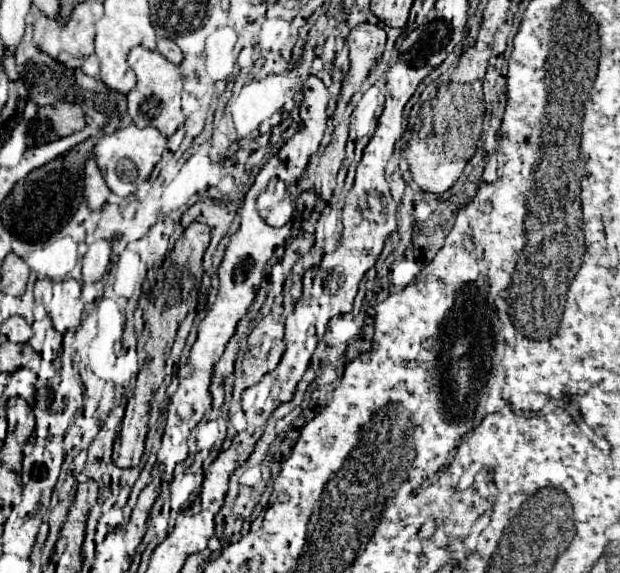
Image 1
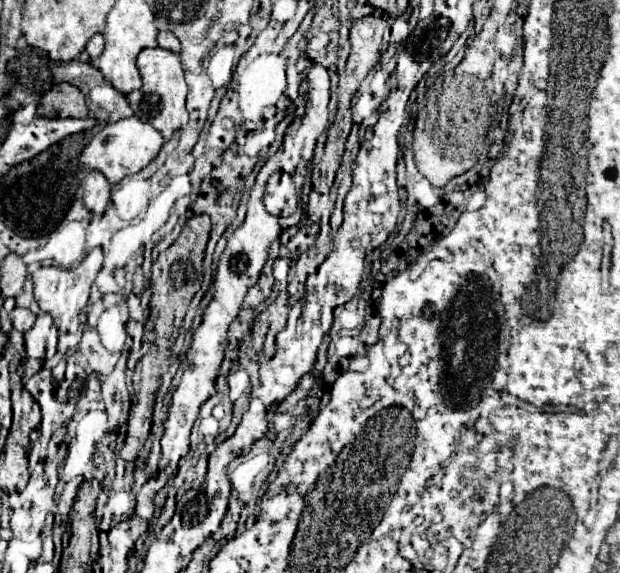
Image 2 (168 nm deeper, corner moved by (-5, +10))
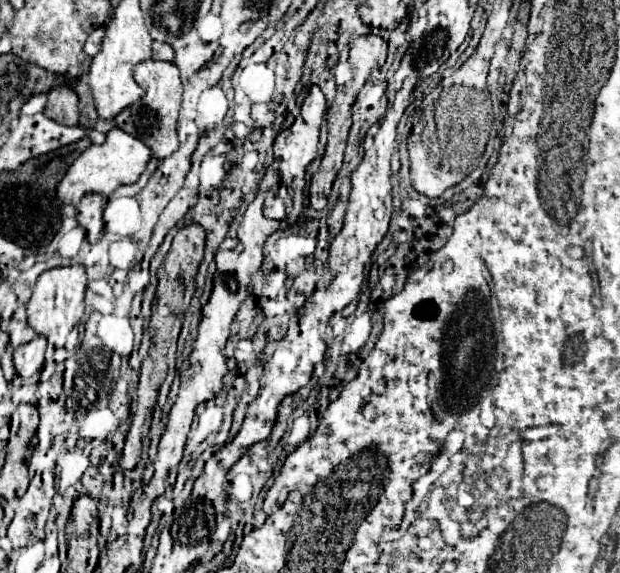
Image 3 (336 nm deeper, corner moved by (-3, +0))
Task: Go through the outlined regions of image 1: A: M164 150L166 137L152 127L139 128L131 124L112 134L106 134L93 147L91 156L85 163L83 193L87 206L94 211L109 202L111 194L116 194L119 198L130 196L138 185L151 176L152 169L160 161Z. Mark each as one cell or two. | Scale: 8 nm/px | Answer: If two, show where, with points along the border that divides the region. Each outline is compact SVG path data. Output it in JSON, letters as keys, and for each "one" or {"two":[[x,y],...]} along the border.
{"A":{"two":[[91,156],[94,157],[97,168],[111,193]]}}

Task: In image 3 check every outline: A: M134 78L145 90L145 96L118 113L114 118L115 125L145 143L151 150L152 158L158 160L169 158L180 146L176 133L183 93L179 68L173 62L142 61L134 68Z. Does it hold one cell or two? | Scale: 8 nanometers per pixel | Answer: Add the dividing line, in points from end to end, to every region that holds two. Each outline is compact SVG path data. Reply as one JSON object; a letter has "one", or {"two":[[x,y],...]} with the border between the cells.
{"A":"one"}

